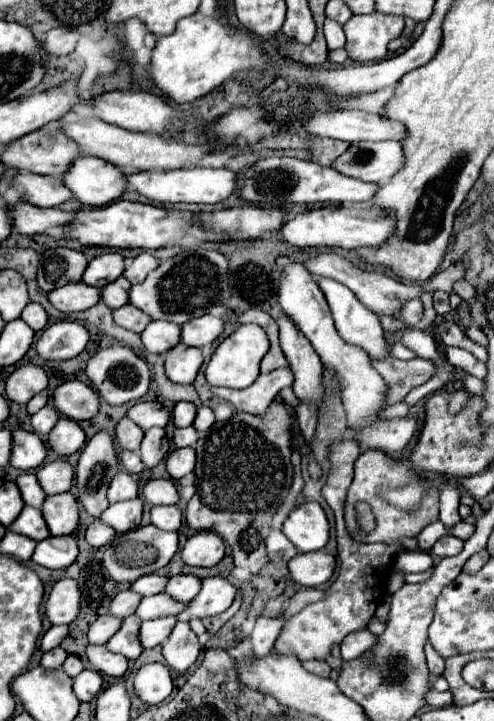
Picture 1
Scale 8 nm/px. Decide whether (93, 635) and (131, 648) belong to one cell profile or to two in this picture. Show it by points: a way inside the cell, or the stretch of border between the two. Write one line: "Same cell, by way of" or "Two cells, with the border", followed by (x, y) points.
Two cells, with the border (106, 646), (106, 643), (110, 640), (110, 637), (113, 637), (114, 633), (117, 633), (118, 629), (120, 629), (120, 627), (122, 626), (123, 620)

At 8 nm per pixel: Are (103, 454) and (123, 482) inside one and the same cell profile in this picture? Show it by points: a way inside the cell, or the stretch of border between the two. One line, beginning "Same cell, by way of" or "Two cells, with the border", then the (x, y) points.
Two cells, with the border (111, 504), (107, 498), (107, 490), (110, 486), (110, 483), (112, 482), (112, 479), (119, 473), (119, 470), (121, 468)

